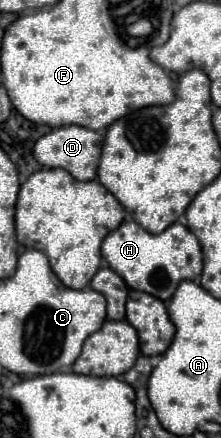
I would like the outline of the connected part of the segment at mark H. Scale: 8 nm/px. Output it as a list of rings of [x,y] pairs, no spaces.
[[[123,221],[115,231],[111,231],[103,239],[101,255],[105,257],[109,267],[117,275],[121,275],[131,289],[145,291],[161,301],[171,299],[181,279],[197,279],[197,275],[201,275],[203,269],[199,241],[181,223],[173,223],[163,233],[153,235],[135,221]]]

